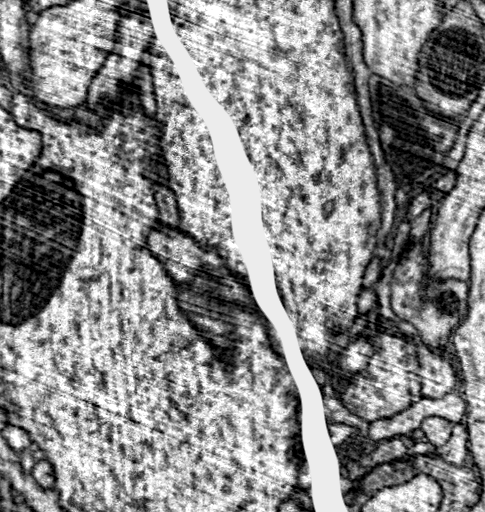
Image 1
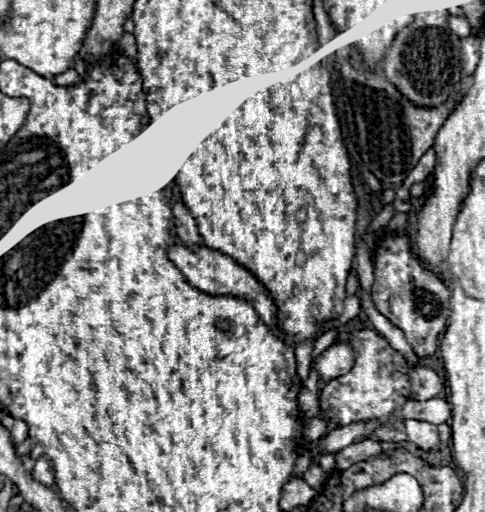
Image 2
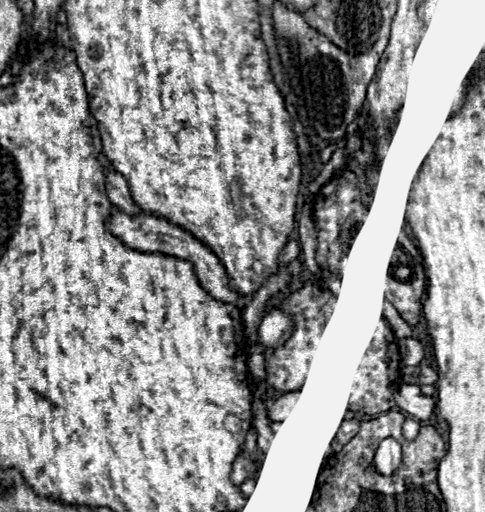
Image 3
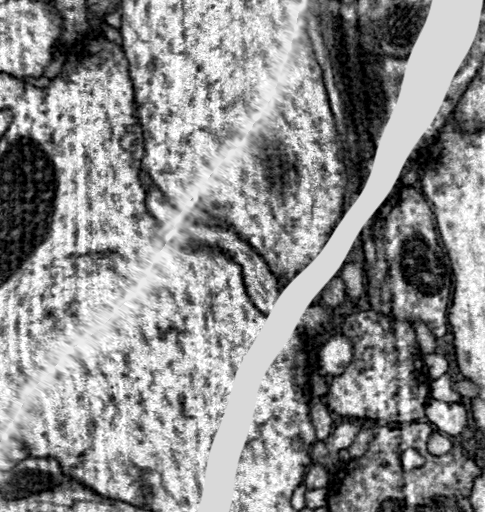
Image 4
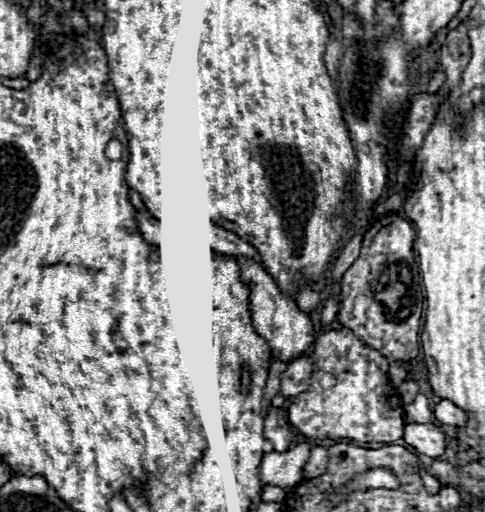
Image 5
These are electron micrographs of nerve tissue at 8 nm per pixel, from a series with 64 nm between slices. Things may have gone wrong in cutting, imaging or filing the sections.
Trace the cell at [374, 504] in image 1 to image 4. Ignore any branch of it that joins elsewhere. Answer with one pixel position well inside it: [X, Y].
[410, 460]

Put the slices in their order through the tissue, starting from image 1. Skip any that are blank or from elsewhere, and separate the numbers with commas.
1, 2, 3, 4, 5

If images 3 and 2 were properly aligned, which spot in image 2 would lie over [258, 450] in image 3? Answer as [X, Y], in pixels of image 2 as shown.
[304, 483]

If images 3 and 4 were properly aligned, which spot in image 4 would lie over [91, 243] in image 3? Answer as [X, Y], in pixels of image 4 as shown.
[125, 253]

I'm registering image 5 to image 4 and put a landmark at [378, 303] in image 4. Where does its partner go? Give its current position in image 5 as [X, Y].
[352, 321]

